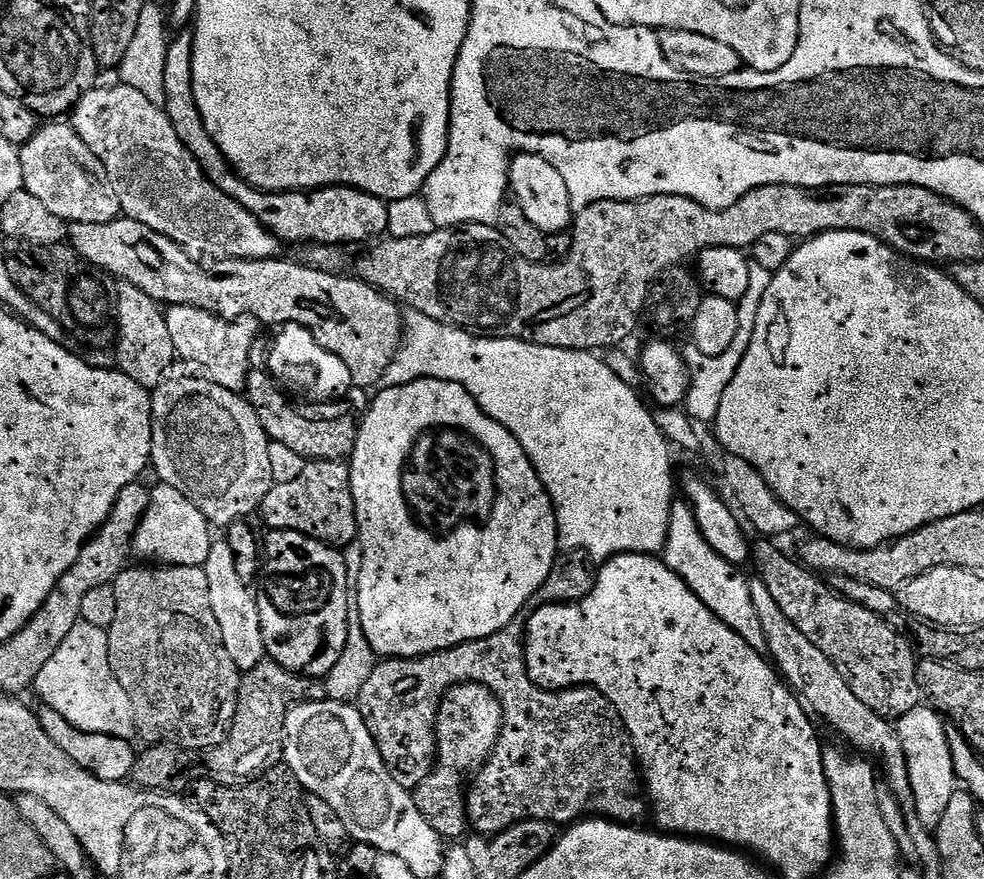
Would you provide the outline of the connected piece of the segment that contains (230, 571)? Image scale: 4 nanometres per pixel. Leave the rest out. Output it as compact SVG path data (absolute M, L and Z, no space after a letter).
M213 539L210 558L206 558L203 570L210 582L210 606L214 606L214 618L218 618L226 651L241 673L249 672L266 658L262 626L253 593L249 585L244 584L242 578L238 578L237 567L234 566L234 553L227 539Z

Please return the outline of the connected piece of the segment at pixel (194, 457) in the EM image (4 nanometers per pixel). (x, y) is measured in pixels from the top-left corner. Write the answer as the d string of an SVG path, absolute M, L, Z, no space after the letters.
M203 374L165 378L152 392L152 459L159 483L174 486L208 520L209 525L227 526L243 521L245 516L259 509L260 503L272 489L270 470L270 441L254 406L241 393L218 386Z

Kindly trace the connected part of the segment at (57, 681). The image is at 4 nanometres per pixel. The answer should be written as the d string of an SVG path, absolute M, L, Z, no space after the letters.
M81 622L66 634L66 642L58 646L53 658L38 674L34 692L41 696L44 706L58 711L80 731L127 738L136 736L130 698L118 678L114 678L114 670L110 670L107 631L96 626Z

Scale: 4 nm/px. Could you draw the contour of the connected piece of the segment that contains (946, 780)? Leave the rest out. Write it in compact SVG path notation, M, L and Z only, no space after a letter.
M921 706L910 710L910 714L906 714L902 719L895 721L895 726L898 738L902 742L902 750L906 754L906 766L910 770L910 786L914 786L914 802L918 802L918 814L922 817L922 826L934 830L938 826L938 822L942 822L950 798L954 798L954 794L958 791L954 762L950 758L946 721L935 708Z

